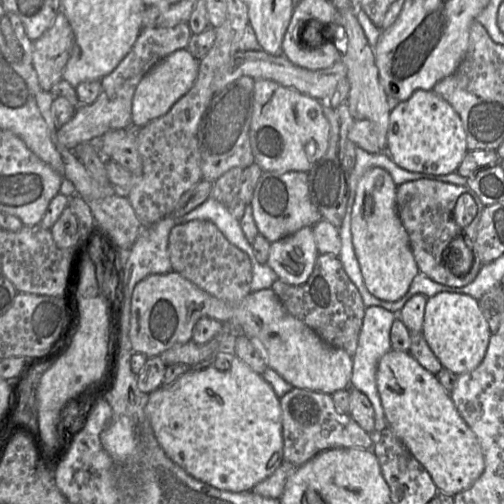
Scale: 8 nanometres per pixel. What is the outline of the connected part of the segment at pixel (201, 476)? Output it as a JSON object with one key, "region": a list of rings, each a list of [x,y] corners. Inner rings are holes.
{"region":[[[215,352],[214,359],[231,362],[230,368],[222,371],[210,365],[201,370],[189,369],[189,371],[179,376],[170,385],[162,385],[157,390],[149,393],[149,399],[145,406],[145,414],[151,424],[159,445],[167,457],[184,469],[187,474],[219,490],[234,493],[251,491],[256,484],[269,477],[284,461],[280,398],[277,397],[272,386],[263,379],[261,374],[254,372],[235,354]]]}

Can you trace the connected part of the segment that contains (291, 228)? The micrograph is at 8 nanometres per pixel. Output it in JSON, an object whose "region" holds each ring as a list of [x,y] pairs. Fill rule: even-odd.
{"region":[[[263,171],[250,205],[259,233],[271,243],[291,235],[303,227],[313,227],[323,218],[310,199],[308,172]]]}

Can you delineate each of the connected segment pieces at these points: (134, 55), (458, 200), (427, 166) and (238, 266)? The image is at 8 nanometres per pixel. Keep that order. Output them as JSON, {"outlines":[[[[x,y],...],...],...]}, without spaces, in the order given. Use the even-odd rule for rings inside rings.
{"outlines":[[[[187,23],[174,27],[146,27],[137,37],[129,53],[118,66],[101,80],[101,91],[91,104],[81,104],[73,117],[63,126],[58,127],[57,139],[68,149],[73,149],[82,142],[89,142],[95,137],[112,130],[127,128],[132,125],[132,101],[141,79],[162,59],[179,49],[187,49],[192,32]]],[[[423,178],[407,181],[399,185],[396,189],[396,201],[397,212],[408,234],[410,247],[419,271],[433,281],[446,286],[462,287],[470,284],[476,278],[483,265],[479,255],[476,254],[472,267],[462,276],[454,275],[445,267],[442,255],[452,239],[457,235],[461,235],[461,238],[464,240],[468,236],[474,244],[477,237],[477,226],[485,207],[477,194],[467,185],[455,185]]],[[[416,90],[408,100],[401,101],[395,106],[394,109],[390,111],[386,152],[400,168],[410,172],[428,173],[435,175],[447,175],[456,172],[463,158],[468,152],[466,133],[463,127],[463,123],[454,108],[446,100],[437,95],[433,90]]],[[[209,220],[175,225],[169,234],[168,253],[173,271],[224,302],[240,302],[251,293],[252,264],[248,255],[230,243]]]]}

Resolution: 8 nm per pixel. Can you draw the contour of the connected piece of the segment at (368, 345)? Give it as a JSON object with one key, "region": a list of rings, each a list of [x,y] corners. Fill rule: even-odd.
{"region":[[[370,306],[365,308],[365,315],[361,332],[359,335],[358,346],[353,356],[353,369],[351,376],[351,387],[364,393],[372,403],[375,412],[375,429],[372,433],[373,442],[378,440],[378,434],[388,427],[381,403],[380,395],[376,384],[376,372],[378,362],[383,355],[392,349],[390,331],[393,321],[398,314],[393,313],[380,306]]]}

